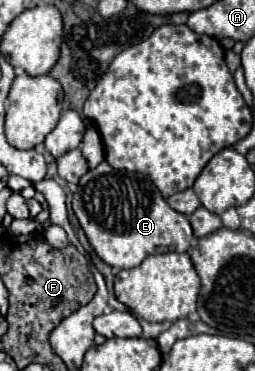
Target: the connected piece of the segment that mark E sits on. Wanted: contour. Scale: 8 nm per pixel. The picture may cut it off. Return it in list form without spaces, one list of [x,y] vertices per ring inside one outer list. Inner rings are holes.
[[[107,162],[89,170],[73,194],[73,212],[97,256],[113,268],[135,268],[149,252],[187,252],[191,224],[185,214],[169,208],[157,186],[139,172],[115,170]]]

